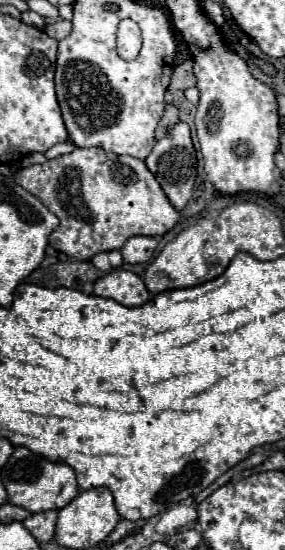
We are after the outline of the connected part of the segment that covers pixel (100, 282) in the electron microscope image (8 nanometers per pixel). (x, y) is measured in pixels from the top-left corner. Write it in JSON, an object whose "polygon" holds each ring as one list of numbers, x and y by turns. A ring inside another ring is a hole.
{"polygon":[[113,268,105,276,97,278,93,284,93,292,95,296,117,300,119,304,129,308,151,300,151,294,145,288,143,280,137,274,129,270,119,270,119,268]]}

